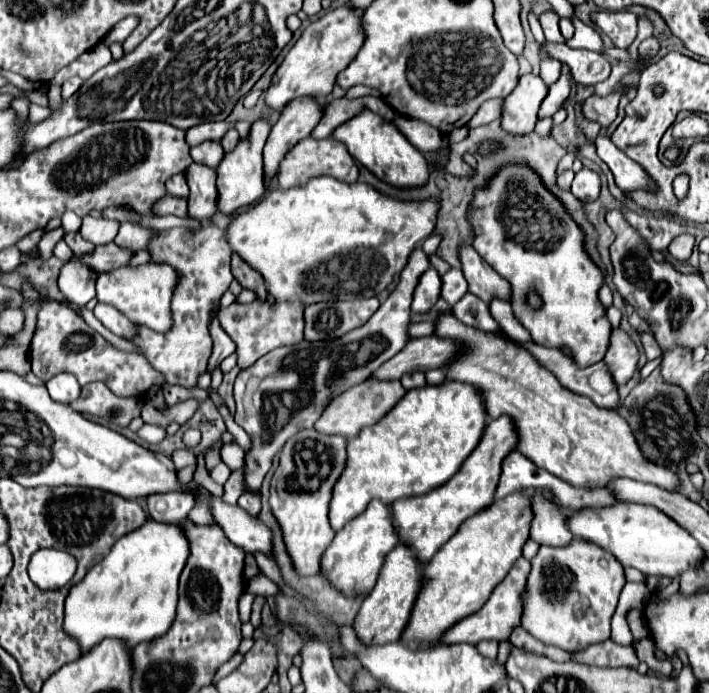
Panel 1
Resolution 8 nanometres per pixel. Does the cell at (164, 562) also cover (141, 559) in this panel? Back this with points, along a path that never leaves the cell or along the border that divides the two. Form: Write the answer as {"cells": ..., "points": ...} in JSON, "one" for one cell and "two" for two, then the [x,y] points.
{"cells":"one","points":[[152,561]]}

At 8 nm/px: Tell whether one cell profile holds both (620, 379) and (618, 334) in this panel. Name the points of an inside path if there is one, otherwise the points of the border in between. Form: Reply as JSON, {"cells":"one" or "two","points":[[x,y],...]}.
{"cells":"one","points":[[619,357]]}

